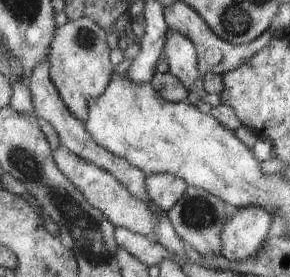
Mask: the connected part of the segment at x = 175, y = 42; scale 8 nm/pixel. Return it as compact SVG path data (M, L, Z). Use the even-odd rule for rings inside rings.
M172 29L166 33L163 53L169 64L169 72L183 82L189 90L189 102L198 106L197 94L190 91L194 80L202 73L198 65L198 51L190 38Z

